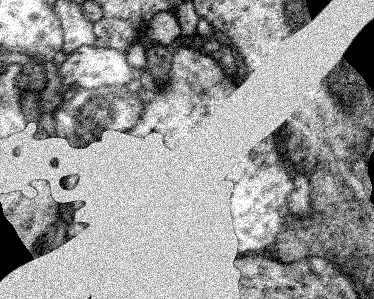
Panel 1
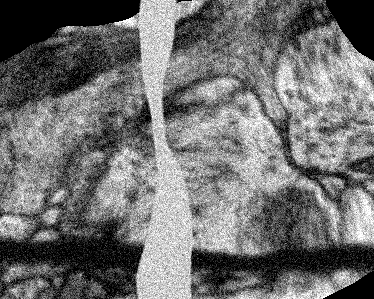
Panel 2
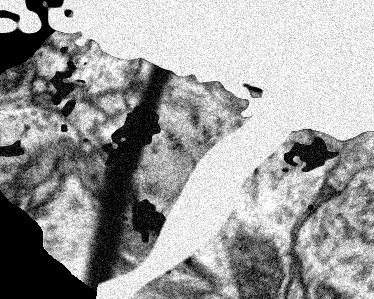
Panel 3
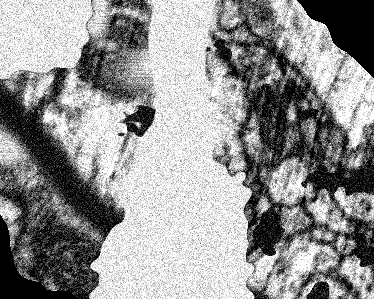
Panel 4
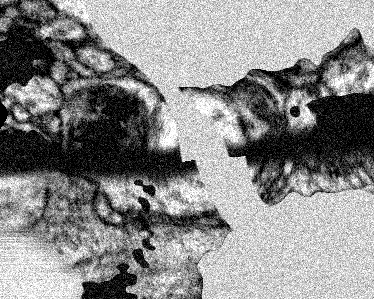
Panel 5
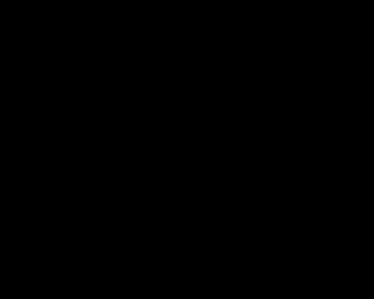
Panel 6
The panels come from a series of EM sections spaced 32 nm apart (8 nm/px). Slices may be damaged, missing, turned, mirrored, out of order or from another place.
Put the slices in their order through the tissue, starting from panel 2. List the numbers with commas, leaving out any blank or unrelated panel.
2, 3, 4, 1, 5

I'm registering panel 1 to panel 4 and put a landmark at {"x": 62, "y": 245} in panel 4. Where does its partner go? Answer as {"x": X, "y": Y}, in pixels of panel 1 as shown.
{"x": 343, "y": 97}

